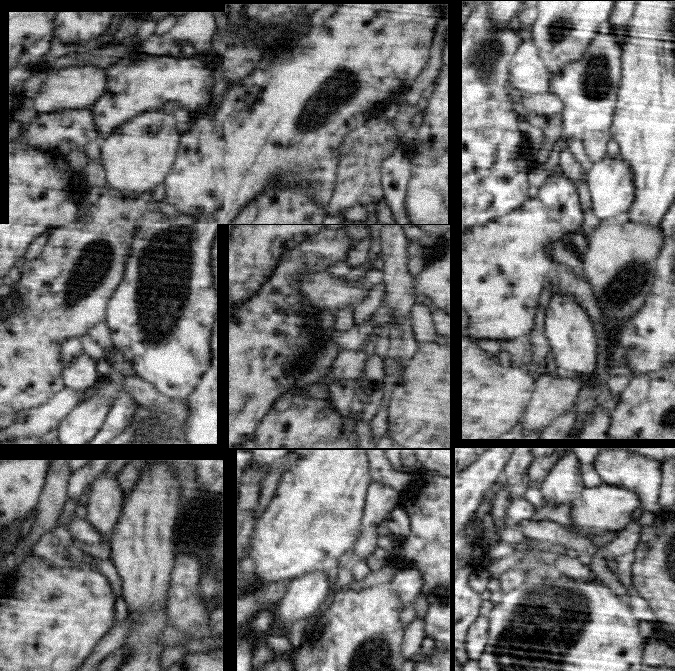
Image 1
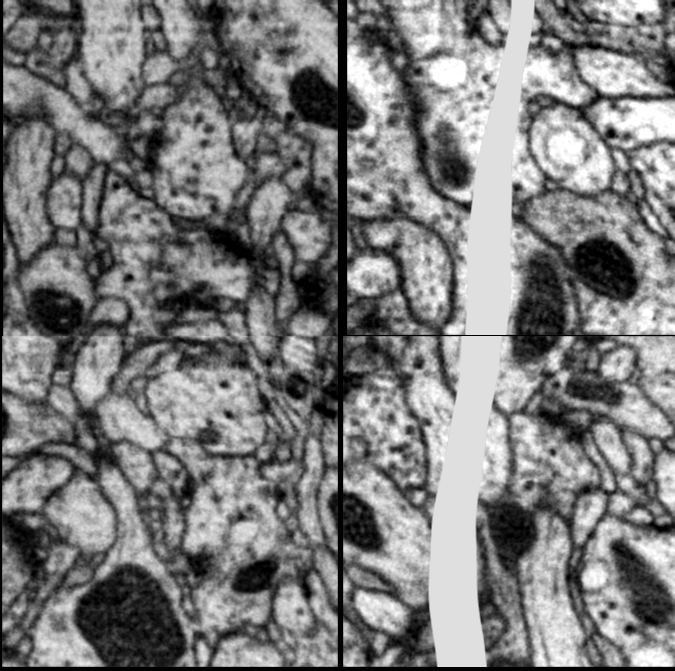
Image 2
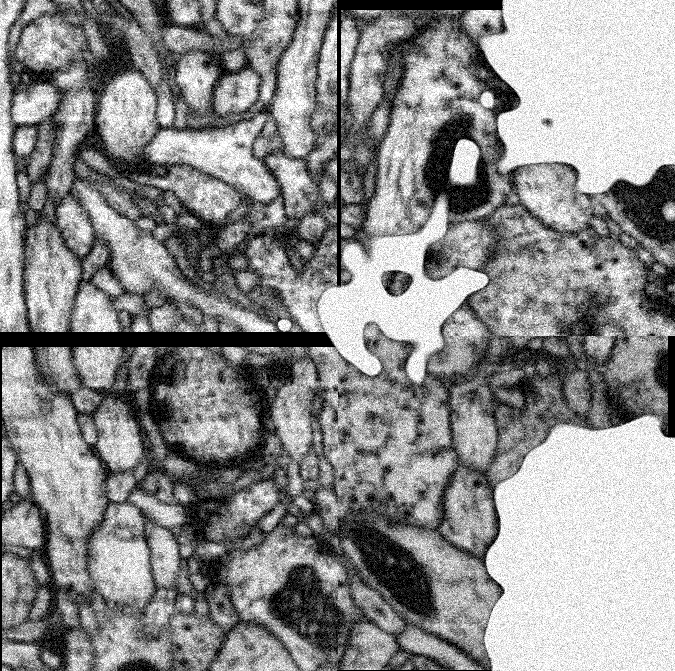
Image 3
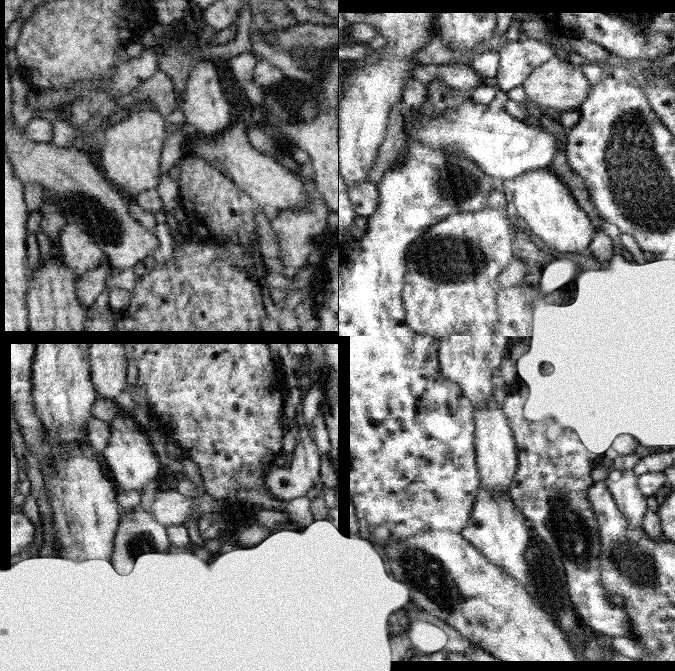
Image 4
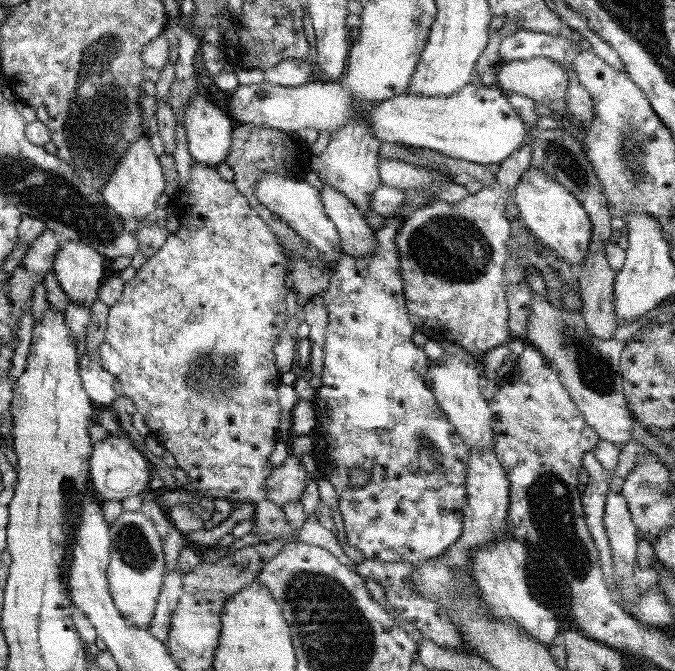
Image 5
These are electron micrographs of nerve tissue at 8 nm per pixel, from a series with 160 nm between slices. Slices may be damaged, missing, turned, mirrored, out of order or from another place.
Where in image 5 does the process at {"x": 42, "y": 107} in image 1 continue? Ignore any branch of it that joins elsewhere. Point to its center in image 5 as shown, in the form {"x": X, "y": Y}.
{"x": 544, "y": 81}

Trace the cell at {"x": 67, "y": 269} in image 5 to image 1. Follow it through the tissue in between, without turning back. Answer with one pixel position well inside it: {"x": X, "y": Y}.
{"x": 609, "y": 182}

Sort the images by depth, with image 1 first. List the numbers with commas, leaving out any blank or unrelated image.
1, 2, 3, 4, 5

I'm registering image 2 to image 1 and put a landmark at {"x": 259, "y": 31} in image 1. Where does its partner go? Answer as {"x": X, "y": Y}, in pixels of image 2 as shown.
{"x": 410, "y": 26}

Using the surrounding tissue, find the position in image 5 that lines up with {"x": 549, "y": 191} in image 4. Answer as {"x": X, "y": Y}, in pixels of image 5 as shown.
{"x": 548, "y": 178}

